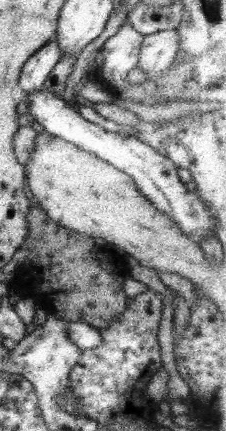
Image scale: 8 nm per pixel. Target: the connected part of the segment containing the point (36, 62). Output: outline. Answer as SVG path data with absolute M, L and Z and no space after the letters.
M55 39L33 53L21 69L19 85L23 91L32 95L32 93L46 89L44 88L46 78L52 73L54 66L62 56L63 53Z

